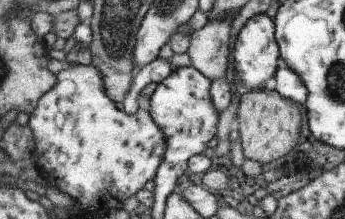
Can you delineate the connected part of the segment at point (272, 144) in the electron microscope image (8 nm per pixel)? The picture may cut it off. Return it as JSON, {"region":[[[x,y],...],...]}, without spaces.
{"region":[[[273,88],[247,91],[240,97],[234,134],[240,144],[244,158],[260,164],[278,160],[288,154],[300,142],[300,110],[298,103],[282,96]]]}

